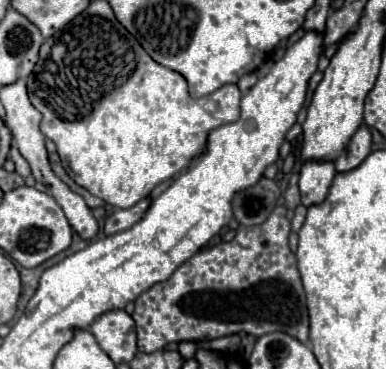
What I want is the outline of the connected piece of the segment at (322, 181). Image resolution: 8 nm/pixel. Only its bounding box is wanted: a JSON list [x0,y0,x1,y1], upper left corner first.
[298,161,336,207]

